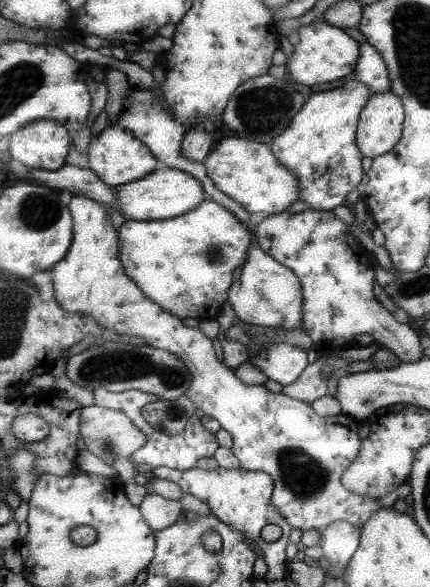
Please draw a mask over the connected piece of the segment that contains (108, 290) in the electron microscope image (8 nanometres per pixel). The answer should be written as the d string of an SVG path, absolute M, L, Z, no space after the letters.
M73 195L69 206L74 218L74 241L66 257L52 267L54 297L67 311L93 316L104 329L139 335L147 346L174 352L194 376L186 397L232 435L232 453L243 469L262 471L273 478L271 504L291 528L323 532L331 523L347 521L362 529L381 507L391 508L395 501L405 500L413 493L407 483L381 498L369 498L347 488L345 471L362 450L361 437L357 439L359 421L346 414L319 416L308 402L271 393L264 384L243 384L233 369L227 369L227 364L217 359L211 339L199 327L185 327L181 318L139 291L126 273L121 249L117 249L121 241L117 241L117 231L101 204L86 196Z

